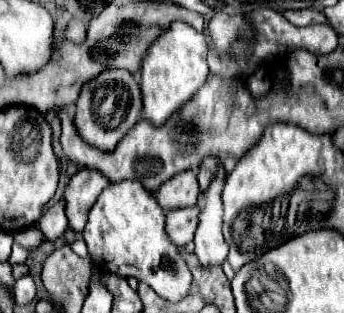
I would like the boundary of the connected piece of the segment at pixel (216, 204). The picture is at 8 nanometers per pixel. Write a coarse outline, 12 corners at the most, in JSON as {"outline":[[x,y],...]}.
{"outline":[[224,167],[204,193],[196,255],[206,267],[222,265]]}

